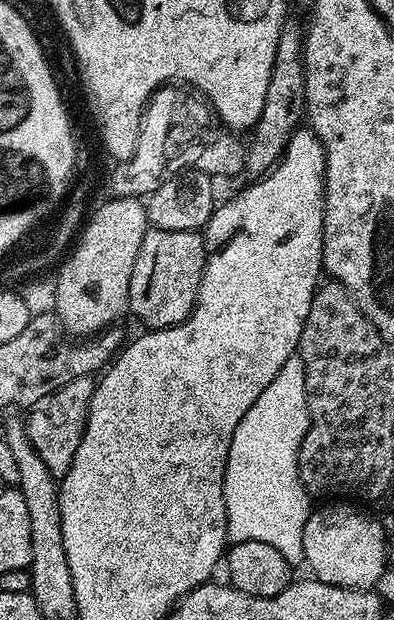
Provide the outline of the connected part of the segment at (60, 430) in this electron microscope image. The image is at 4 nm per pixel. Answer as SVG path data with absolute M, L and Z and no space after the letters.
M91 376L69 380L69 384L57 388L35 406L30 407L28 414L31 415L26 415L25 425L29 440L37 456L45 460L45 468L49 468L53 475L67 474L73 464L73 456L77 456L81 436L87 427L87 413L93 400L95 384L96 379Z

